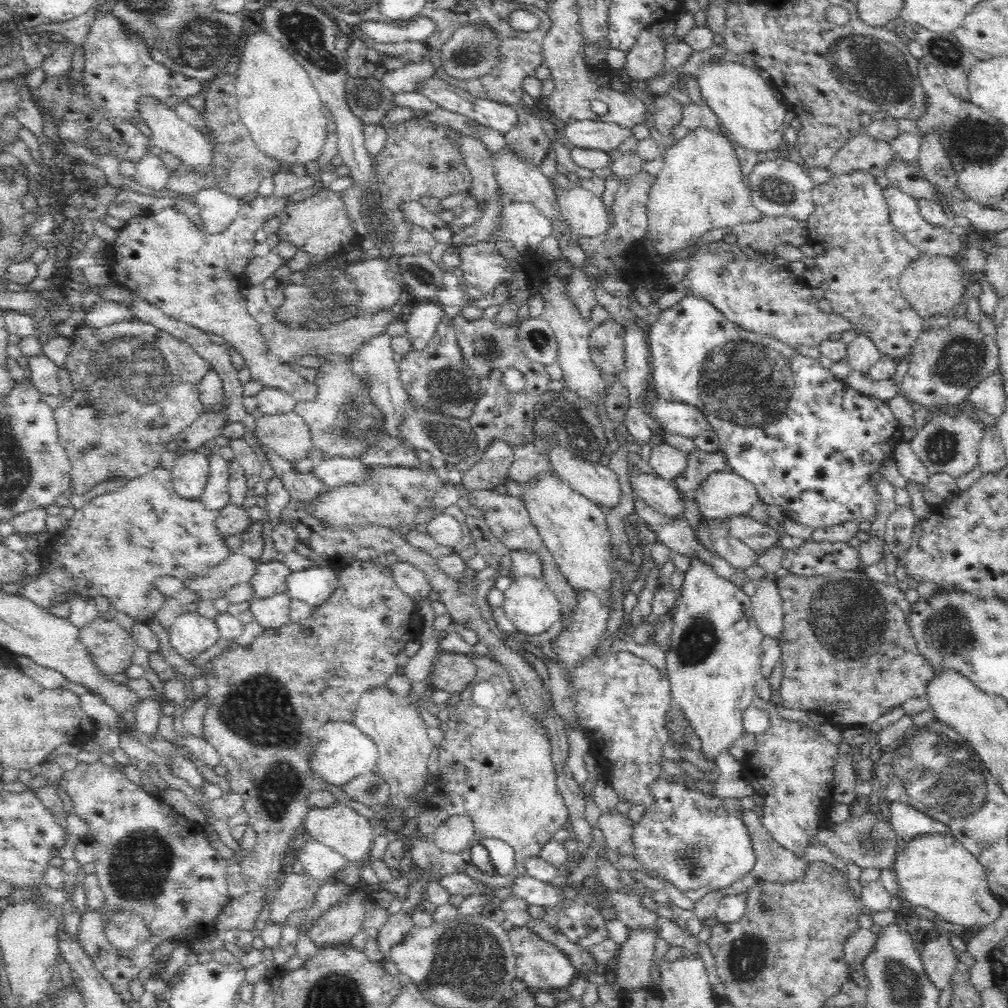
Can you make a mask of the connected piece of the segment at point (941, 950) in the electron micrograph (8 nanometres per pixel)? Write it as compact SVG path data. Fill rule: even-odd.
M942 933L940 937L927 942L921 958L933 984L941 991L946 989L951 984L956 965L960 962L947 934Z

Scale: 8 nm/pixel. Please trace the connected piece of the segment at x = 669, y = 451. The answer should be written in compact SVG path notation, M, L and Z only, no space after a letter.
M659 438L654 440L652 448L648 464L659 477L669 482L685 472L688 467L688 454Z

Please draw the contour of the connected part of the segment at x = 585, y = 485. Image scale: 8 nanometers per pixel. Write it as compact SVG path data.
M562 448L549 451L550 463L557 476L576 492L584 495L598 506L611 509L620 504L622 486L612 468L604 463L586 463L582 458Z

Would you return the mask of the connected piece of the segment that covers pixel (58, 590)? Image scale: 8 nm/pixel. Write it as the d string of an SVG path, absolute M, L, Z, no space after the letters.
M159 466L140 478L130 479L118 491L90 498L82 508L75 509L66 530L52 535L36 552L42 562L42 574L25 583L16 594L51 610L55 603L67 601L64 592L76 590L82 596L105 596L112 612L129 614L135 620L153 618L160 608L160 602L152 602L156 578L174 576L184 581L205 577L217 564L232 556L224 542L226 538L217 527L218 512L204 508L201 499L188 500L178 496L173 486L172 471Z

